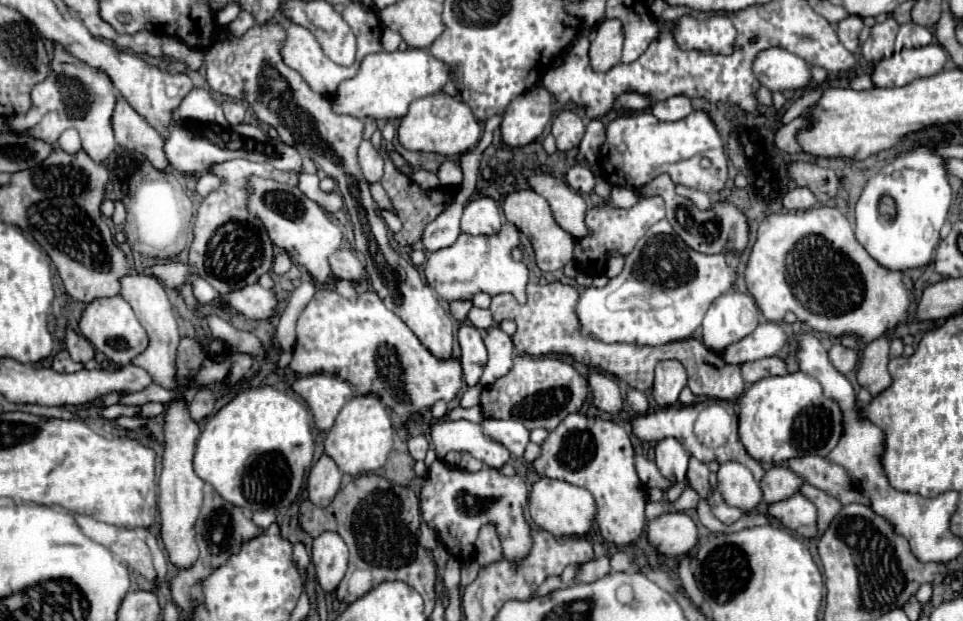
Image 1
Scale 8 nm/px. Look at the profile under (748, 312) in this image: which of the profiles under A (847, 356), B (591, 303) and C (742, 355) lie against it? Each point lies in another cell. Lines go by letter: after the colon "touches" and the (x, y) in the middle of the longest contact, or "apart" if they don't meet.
A: apart
B: touches (711, 303)
C: touches (742, 338)

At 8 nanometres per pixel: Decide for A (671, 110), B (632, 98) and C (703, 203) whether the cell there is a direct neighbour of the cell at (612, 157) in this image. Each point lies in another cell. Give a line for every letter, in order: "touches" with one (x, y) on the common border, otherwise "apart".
A: touches (668, 121)
B: touches (632, 111)
C: touches (695, 189)

